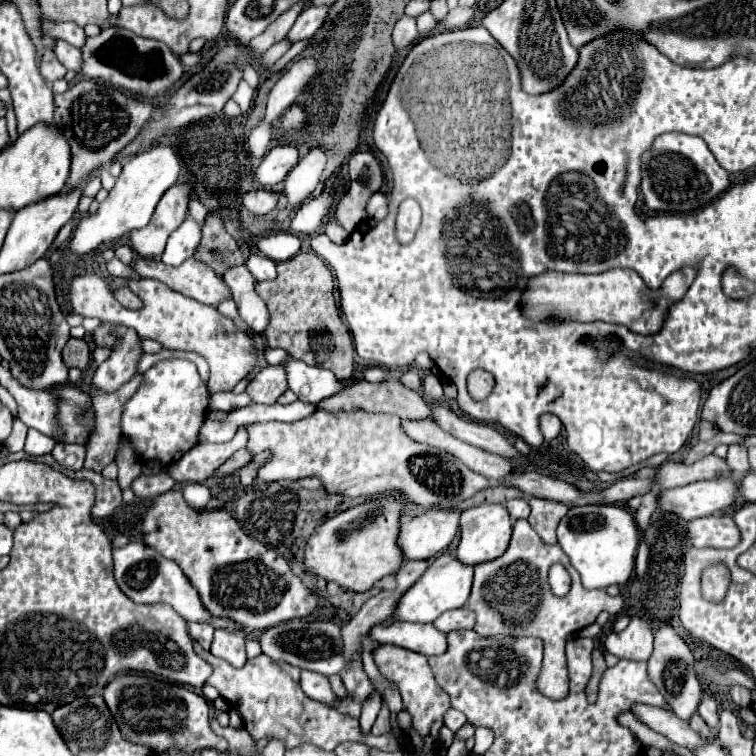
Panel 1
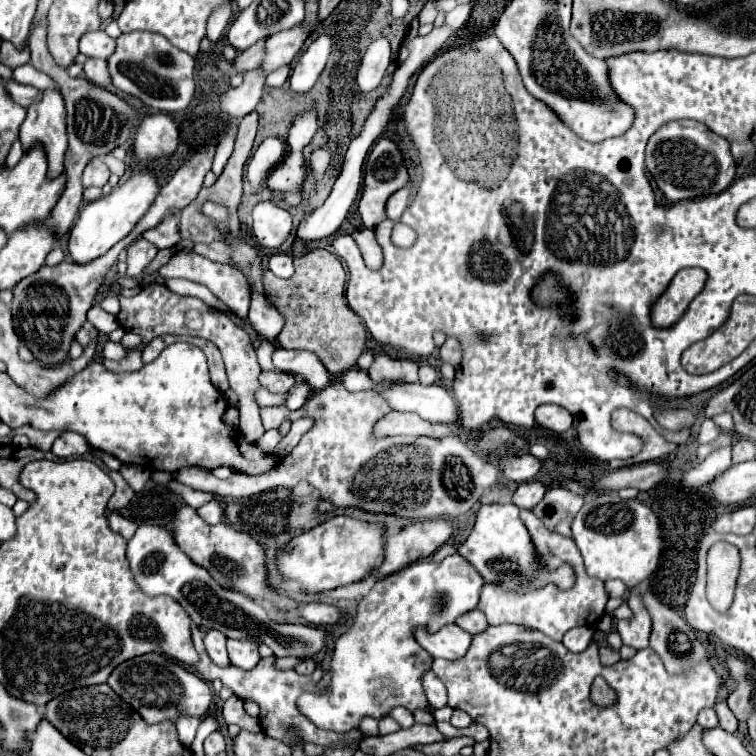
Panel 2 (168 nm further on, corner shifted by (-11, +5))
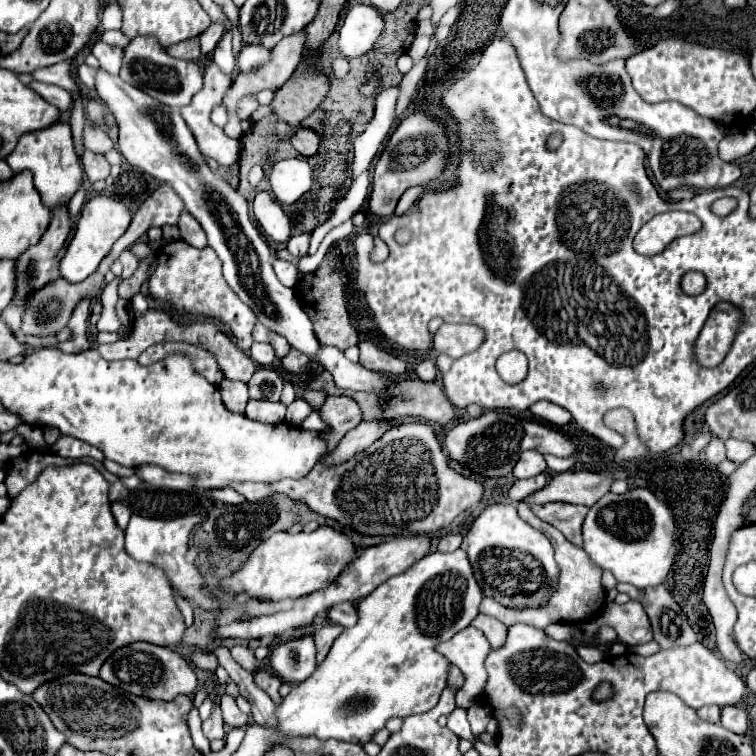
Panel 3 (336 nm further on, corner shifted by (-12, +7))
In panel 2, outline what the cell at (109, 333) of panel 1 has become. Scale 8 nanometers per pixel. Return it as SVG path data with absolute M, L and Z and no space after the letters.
M108 341L103 348L102 354L104 358L113 361L121 361L125 356L125 350L120 344Z

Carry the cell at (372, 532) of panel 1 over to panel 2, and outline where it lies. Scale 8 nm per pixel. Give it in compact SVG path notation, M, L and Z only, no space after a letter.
M337 515L331 521L291 539L277 559L279 571L293 581L299 581L307 593L321 593L357 583L371 575L385 557L385 527L375 521L359 521L355 517Z

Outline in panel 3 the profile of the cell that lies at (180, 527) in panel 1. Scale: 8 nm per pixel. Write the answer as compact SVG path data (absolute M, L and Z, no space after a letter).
M338 603L336 607L332 607L328 611L328 621L332 623L338 623L342 627L352 627L356 625L356 605L354 603Z

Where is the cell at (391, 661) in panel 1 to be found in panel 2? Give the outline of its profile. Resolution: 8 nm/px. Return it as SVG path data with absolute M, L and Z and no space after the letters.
M429 669L427 673L423 673L421 677L421 683L423 683L423 689L425 689L425 695L427 695L427 701L433 709L441 709L447 705L447 689L445 685L439 681L439 677L435 677L433 669Z

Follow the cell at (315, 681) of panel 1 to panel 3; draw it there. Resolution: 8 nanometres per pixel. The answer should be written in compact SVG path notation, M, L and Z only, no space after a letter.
M304 635L286 641L272 649L270 657L272 673L288 683L302 683L316 669L316 645L312 635Z

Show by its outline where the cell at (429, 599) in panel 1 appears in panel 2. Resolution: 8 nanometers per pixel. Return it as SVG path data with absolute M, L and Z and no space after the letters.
M453 553L439 563L417 561L381 581L377 581L375 587L371 589L371 593L361 599L353 627L335 641L333 661L329 665L329 669L333 671L333 679L329 683L331 691L323 693L323 695L303 693L297 699L299 711L305 717L309 717L317 727L343 733L343 731L357 727L365 715L379 719L379 717L387 715L397 705L403 705L409 711L415 711L417 707L425 709L427 699L425 699L425 693L421 687L421 675L423 675L423 671L427 671L431 667L433 657L427 651L423 651L423 647L419 643L415 643L413 629L417 625L423 625L429 631L437 631L447 623L455 623L455 619L459 615L477 607L481 587L483 587L483 577L479 577L479 573L475 573L475 567L471 567L469 561L465 561L459 553Z

